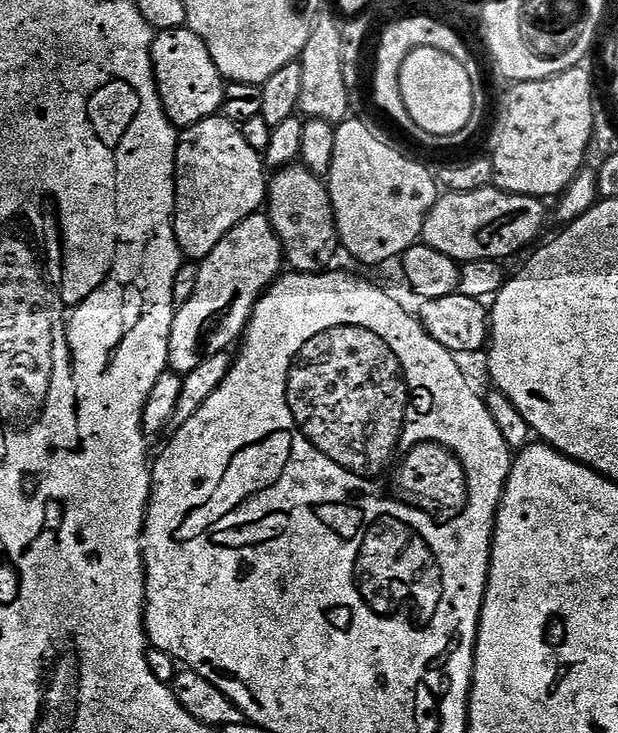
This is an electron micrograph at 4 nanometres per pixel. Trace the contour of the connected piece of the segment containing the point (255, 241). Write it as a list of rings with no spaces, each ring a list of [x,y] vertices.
[[[250,215],[239,226],[230,229],[222,238],[222,242],[218,242],[218,246],[214,246],[214,250],[199,261],[198,286],[190,302],[179,305],[175,309],[168,339],[168,362],[171,371],[189,374],[199,369],[200,364],[212,355],[231,349],[231,344],[235,345],[243,337],[256,304],[260,297],[276,283],[282,272],[280,264],[282,268],[284,263],[284,249],[267,215]]]

